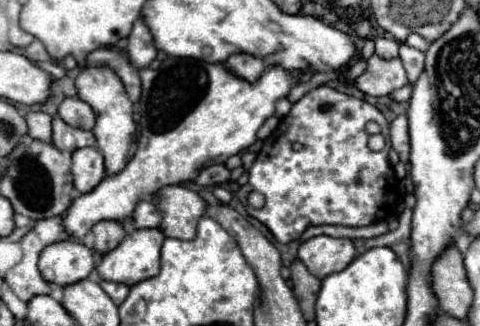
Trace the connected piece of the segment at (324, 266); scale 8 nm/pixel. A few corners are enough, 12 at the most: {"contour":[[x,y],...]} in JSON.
{"contour":[[315,236],[299,260],[319,280],[355,258],[349,238]]}

